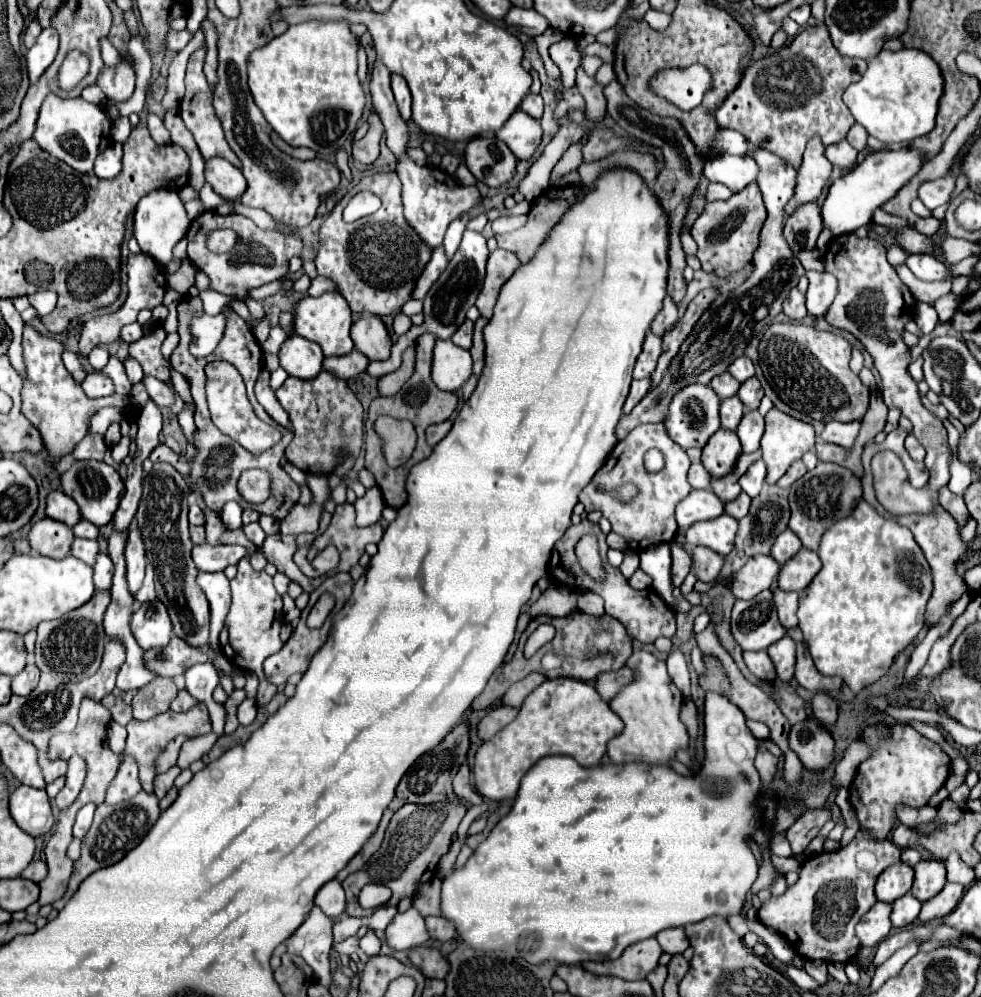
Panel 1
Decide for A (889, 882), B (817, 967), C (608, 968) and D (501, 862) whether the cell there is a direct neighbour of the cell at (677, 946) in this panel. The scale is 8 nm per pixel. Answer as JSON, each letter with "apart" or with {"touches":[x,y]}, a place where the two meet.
{"A":"apart","B":"apart","C":{"touches":[658,944]},"D":{"touches":[669,927]}}

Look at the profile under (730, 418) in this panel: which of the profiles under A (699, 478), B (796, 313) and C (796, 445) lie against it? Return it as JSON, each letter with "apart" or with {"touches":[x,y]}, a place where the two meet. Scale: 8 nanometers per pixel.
{"A":"apart","B":"apart","C":"apart"}

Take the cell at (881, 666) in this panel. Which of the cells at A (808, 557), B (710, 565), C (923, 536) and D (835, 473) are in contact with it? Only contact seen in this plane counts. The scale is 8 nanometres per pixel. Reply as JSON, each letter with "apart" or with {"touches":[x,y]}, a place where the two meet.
{"A":{"touches":[816,574]},"B":"apart","C":{"touches":[924,557]},"D":{"touches":[836,522]}}

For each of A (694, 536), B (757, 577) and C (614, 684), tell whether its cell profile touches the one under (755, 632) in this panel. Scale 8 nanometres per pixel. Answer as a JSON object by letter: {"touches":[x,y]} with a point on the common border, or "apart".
{"A":"apart","B":{"touches":[755,595]},"C":"apart"}

